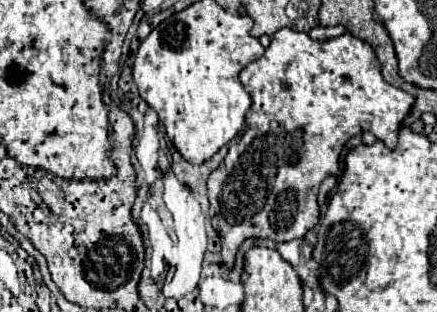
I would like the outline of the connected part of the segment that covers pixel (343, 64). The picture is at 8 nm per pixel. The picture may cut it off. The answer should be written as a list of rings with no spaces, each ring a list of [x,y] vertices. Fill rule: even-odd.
[[[280,29],[280,31],[276,31],[272,35],[272,43],[266,49],[266,53],[260,59],[252,61],[250,65],[246,65],[240,71],[240,83],[244,85],[244,89],[248,91],[248,95],[252,99],[250,113],[246,115],[248,127],[244,129],[242,137],[234,145],[230,145],[228,155],[224,157],[220,167],[214,169],[212,175],[208,177],[210,213],[216,213],[216,219],[218,219],[218,235],[220,235],[220,241],[222,241],[222,261],[224,261],[224,267],[228,267],[228,269],[234,267],[236,253],[238,253],[240,245],[246,239],[272,239],[276,243],[292,241],[292,239],[302,239],[306,235],[306,231],[310,231],[318,223],[318,217],[320,217],[320,209],[318,209],[318,201],[316,201],[318,189],[320,189],[320,183],[328,175],[336,175],[338,173],[338,161],[340,161],[340,151],[342,151],[344,143],[352,135],[360,135],[362,131],[372,131],[388,147],[396,147],[396,131],[400,129],[404,117],[408,115],[408,111],[412,109],[412,103],[414,103],[412,95],[408,95],[406,91],[398,89],[398,87],[392,87],[390,83],[384,81],[382,71],[380,71],[380,61],[374,55],[374,49],[368,43],[364,43],[364,41],[360,41],[360,39],[356,39],[356,37],[348,35],[348,33],[340,35],[336,39],[330,39],[330,41],[314,41],[314,39],[308,37],[308,33],[300,33],[300,31],[294,31],[294,29]]]

